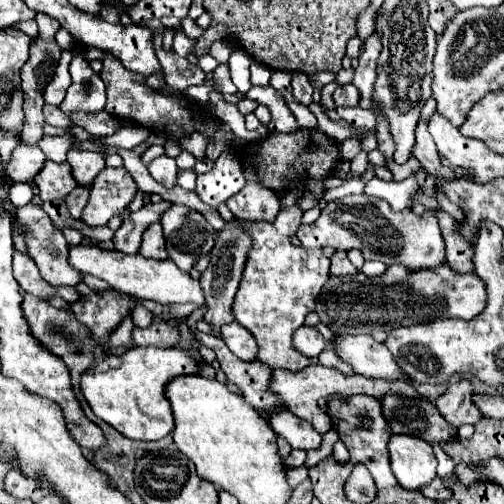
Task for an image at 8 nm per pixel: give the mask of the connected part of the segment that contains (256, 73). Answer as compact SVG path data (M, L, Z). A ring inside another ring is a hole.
M252 61L250 65L250 83L252 85L258 85L258 87L268 87L270 85L270 75L272 71L264 65L264 63L258 63L258 61Z

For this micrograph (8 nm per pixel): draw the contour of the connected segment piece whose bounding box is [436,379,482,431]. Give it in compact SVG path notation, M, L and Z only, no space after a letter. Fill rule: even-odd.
M462 379L460 383L454 383L448 387L448 391L438 397L436 407L440 415L458 431L460 425L470 423L476 425L482 419L482 413L472 403L472 383L468 379Z

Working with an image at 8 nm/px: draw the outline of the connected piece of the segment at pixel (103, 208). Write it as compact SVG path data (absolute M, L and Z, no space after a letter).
M106 167L90 187L90 201L83 210L81 220L90 227L106 225L114 215L122 213L138 187L124 167Z

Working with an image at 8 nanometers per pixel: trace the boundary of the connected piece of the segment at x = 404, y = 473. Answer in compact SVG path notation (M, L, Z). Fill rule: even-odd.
M392 435L388 443L390 463L404 489L420 489L436 477L436 457L432 445L412 435Z

